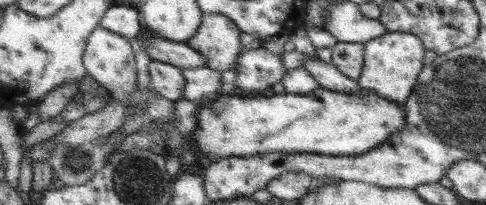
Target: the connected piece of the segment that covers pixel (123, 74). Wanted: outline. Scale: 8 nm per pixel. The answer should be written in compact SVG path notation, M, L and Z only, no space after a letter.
M100 26L89 36L82 62L84 62L89 74L104 88L107 88L112 96L123 100L123 102L133 98L133 94L137 91L138 68L136 68L136 56L134 56L130 39Z

